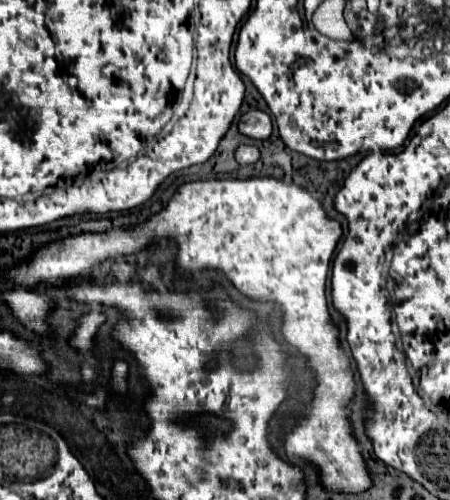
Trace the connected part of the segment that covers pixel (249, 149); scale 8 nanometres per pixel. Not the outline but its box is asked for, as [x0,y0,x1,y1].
[236,145,260,165]

